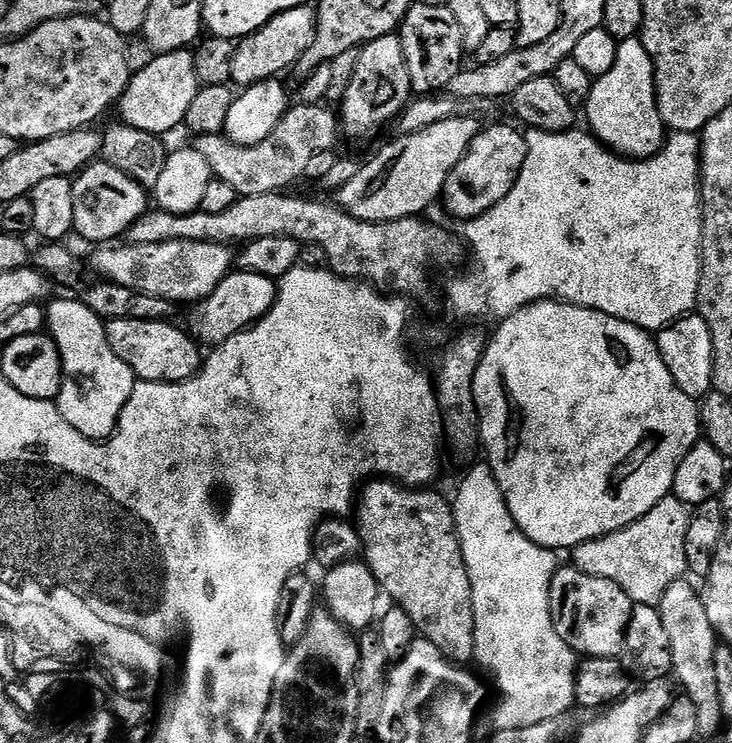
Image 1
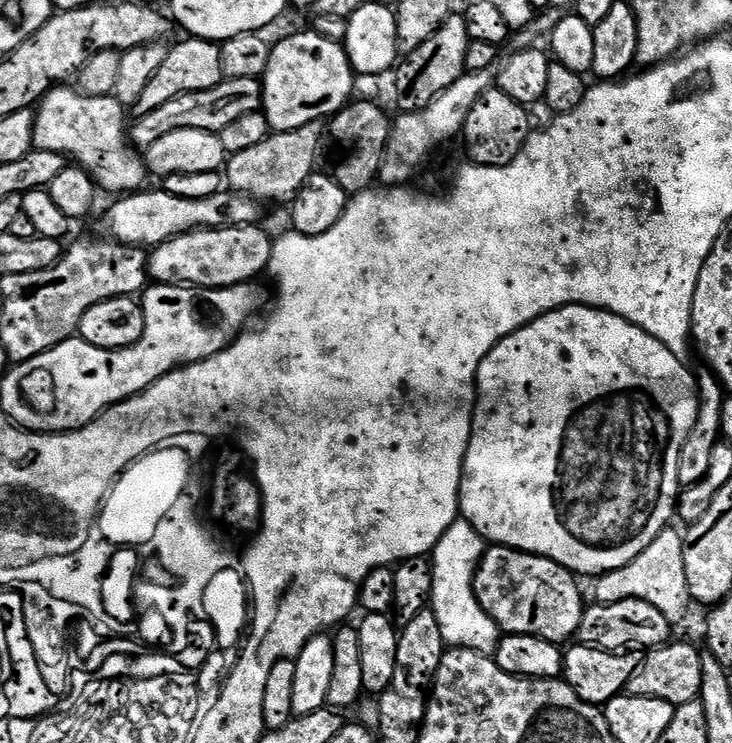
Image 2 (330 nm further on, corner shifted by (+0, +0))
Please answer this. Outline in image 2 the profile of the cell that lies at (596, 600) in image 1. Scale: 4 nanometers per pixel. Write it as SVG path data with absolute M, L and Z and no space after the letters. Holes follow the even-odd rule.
M492 546L481 558L476 572L474 588L477 600L489 616L500 625L505 633L518 636L537 636L558 645L564 640L571 641L584 617L586 601L580 593L581 581L568 569L545 556L535 556L529 552L520 552L516 548Z

